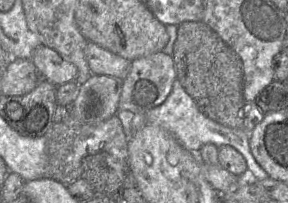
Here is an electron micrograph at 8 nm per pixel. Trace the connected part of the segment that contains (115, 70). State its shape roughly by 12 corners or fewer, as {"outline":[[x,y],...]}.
{"outline":[[91,41],[84,54],[93,75],[124,80],[130,61]]}

